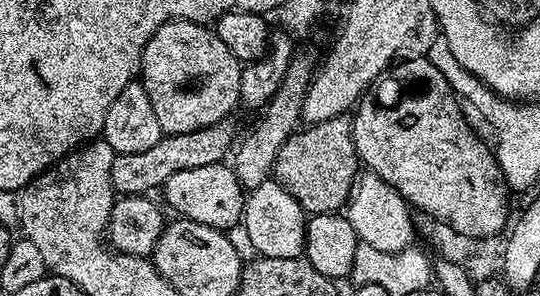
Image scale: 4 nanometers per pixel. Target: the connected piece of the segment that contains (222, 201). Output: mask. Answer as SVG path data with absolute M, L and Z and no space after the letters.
M220 162L213 166L197 166L197 170L181 170L163 184L162 195L167 195L166 207L172 208L184 220L201 222L210 228L228 230L243 219L245 189L239 183L234 167Z

